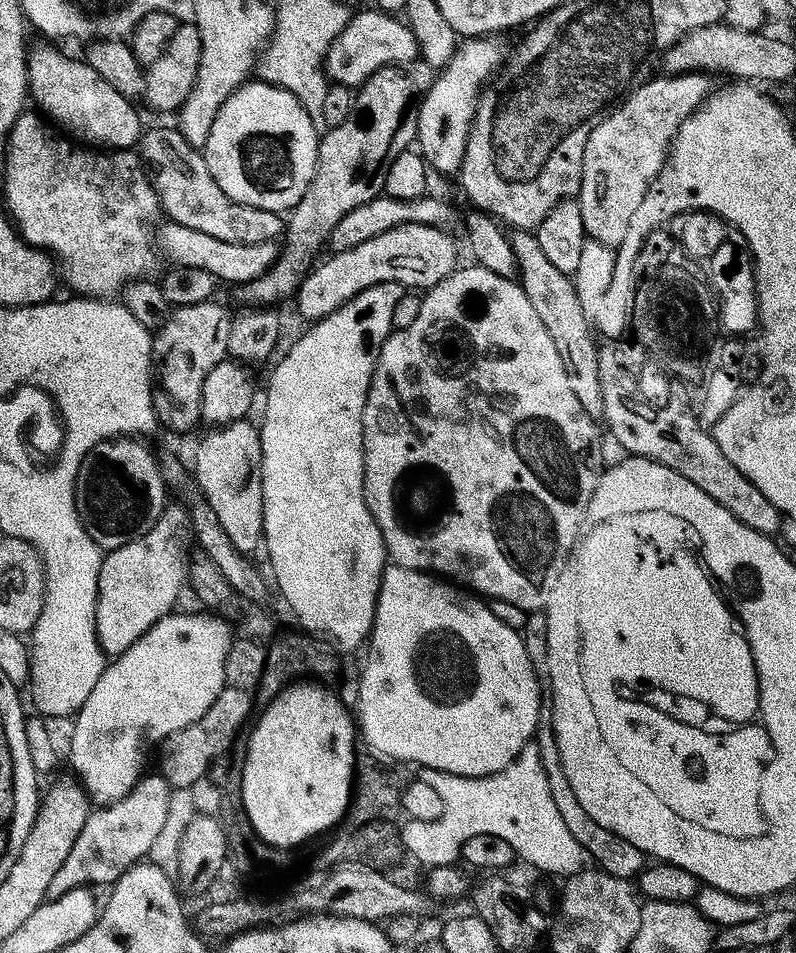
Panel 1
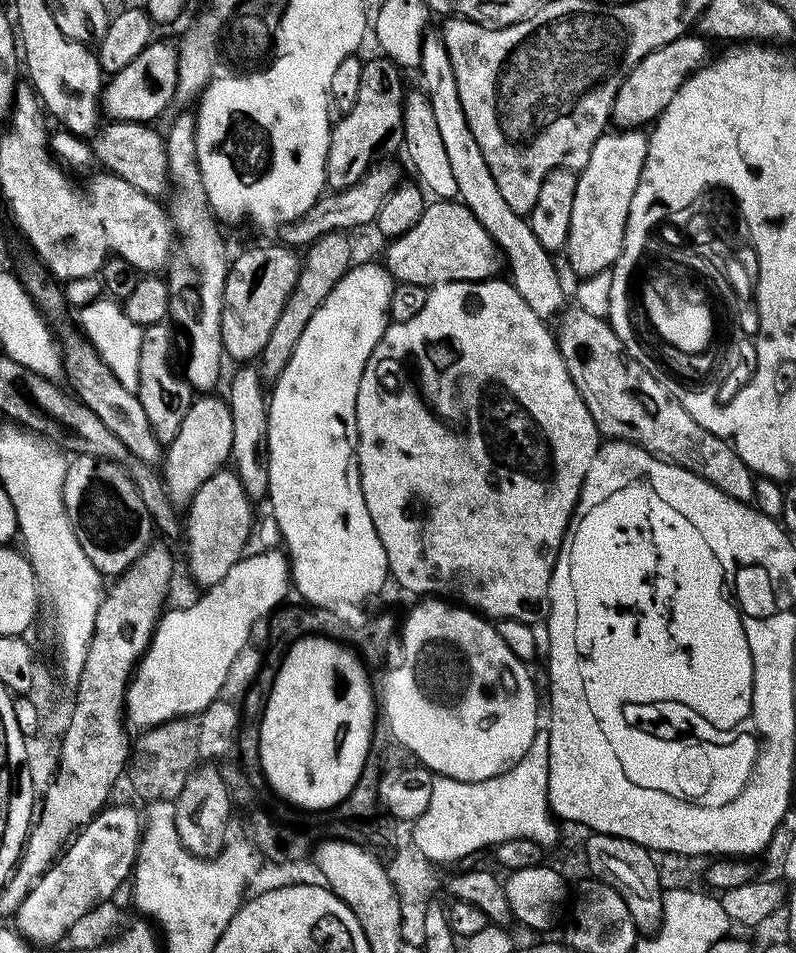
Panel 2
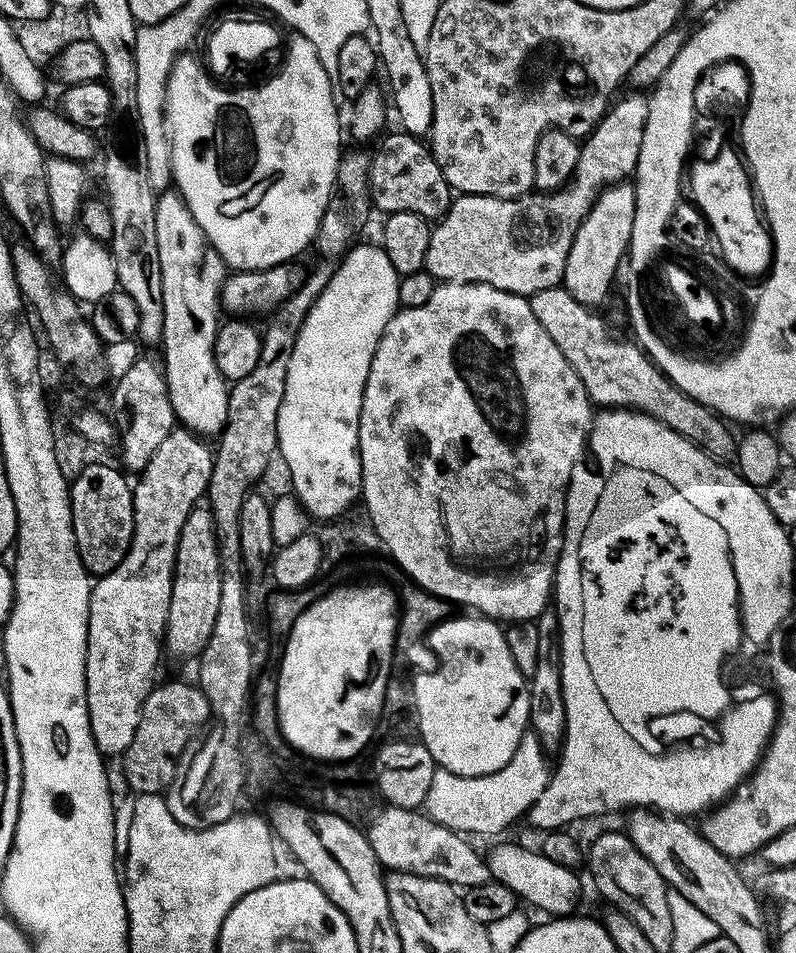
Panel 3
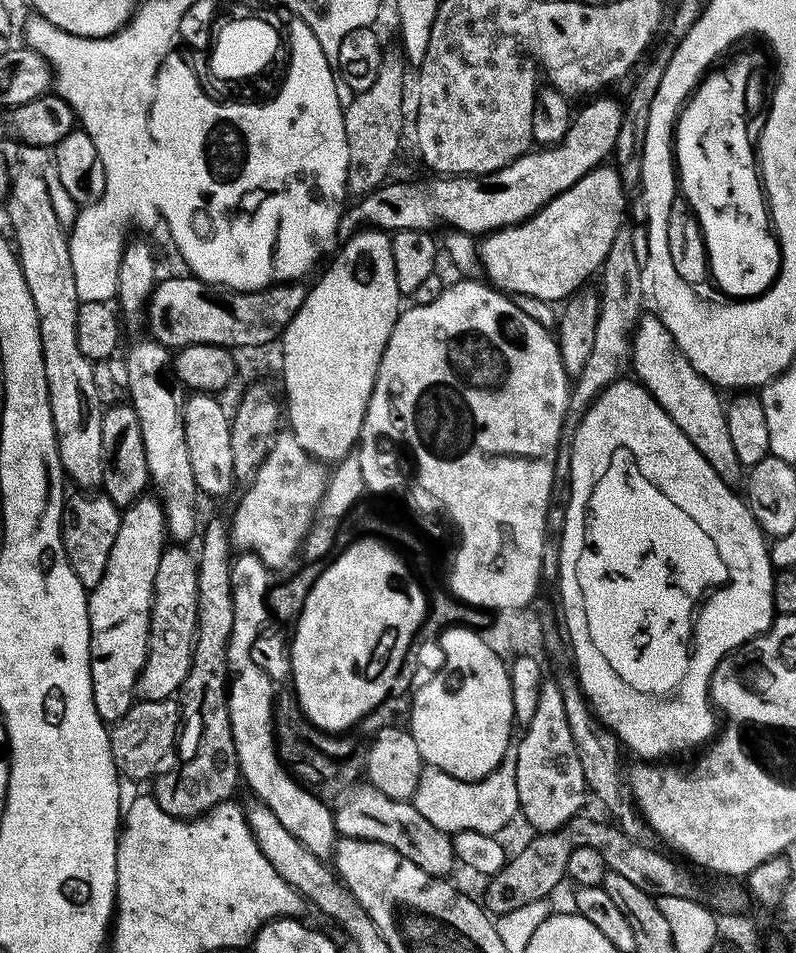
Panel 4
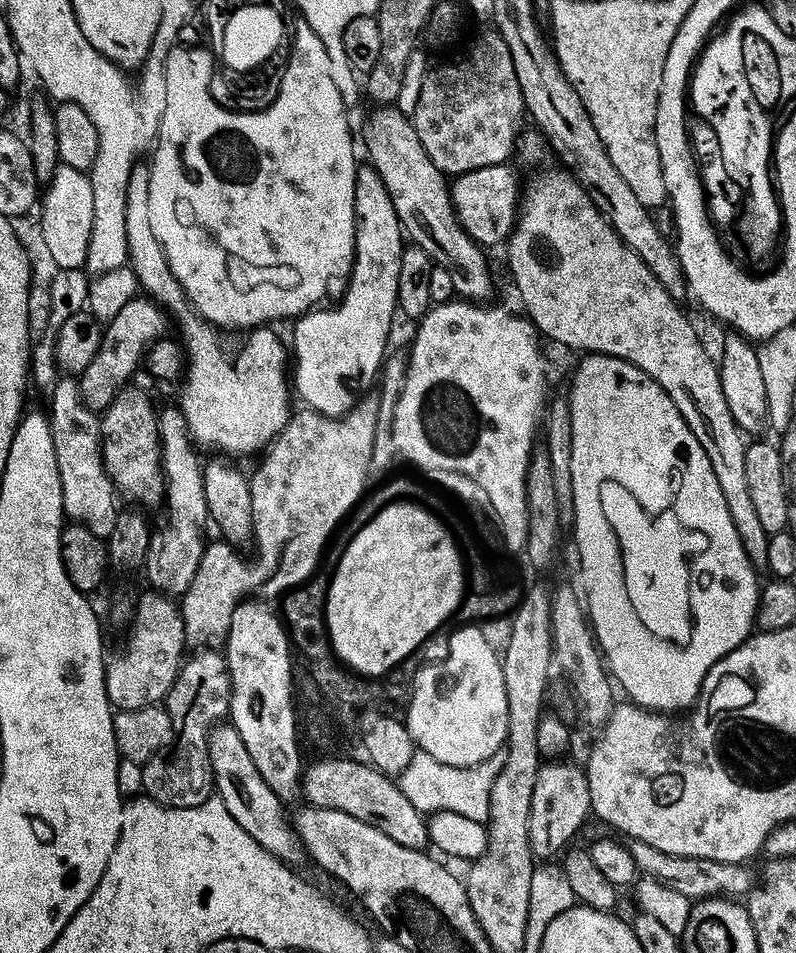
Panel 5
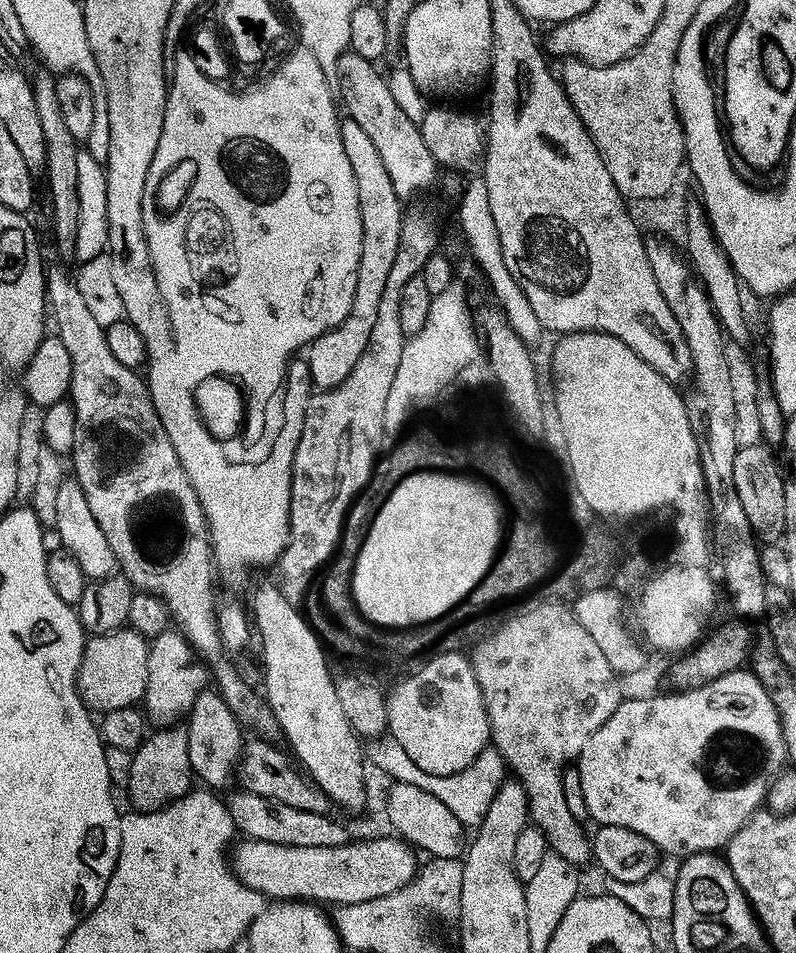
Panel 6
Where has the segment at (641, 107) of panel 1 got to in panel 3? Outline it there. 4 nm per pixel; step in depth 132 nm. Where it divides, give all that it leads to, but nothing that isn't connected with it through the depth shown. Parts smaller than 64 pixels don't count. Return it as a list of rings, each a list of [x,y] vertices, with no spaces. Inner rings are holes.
[[[621,182],[605,187],[596,197],[586,218],[578,226],[578,234],[574,234],[574,242],[566,258],[562,286],[572,295],[574,302],[595,309],[600,306],[596,304],[607,298],[616,271],[630,252],[635,213],[636,190],[631,183]]]

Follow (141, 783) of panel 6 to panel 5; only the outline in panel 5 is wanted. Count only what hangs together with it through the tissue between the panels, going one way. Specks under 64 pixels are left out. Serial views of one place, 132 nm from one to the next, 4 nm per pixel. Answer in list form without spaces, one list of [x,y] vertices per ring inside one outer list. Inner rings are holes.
[[[196,650],[191,653],[192,658],[190,656],[181,663],[174,686],[168,691],[166,704],[177,713],[184,712],[184,717],[181,720],[179,717],[178,731],[166,754],[151,756],[143,765],[142,782],[147,799],[157,800],[167,808],[193,808],[214,796],[208,735],[217,722],[229,715],[232,703],[228,662],[216,652],[219,651]]]

